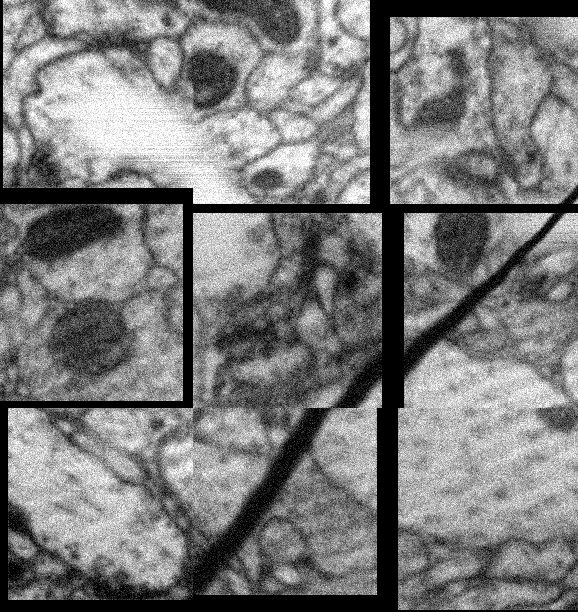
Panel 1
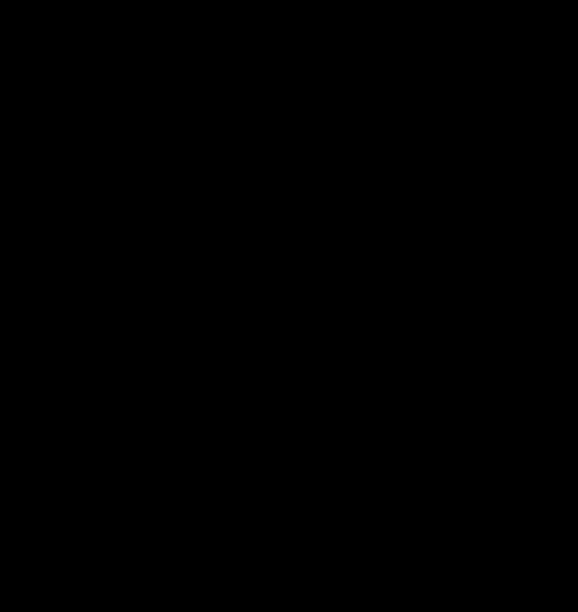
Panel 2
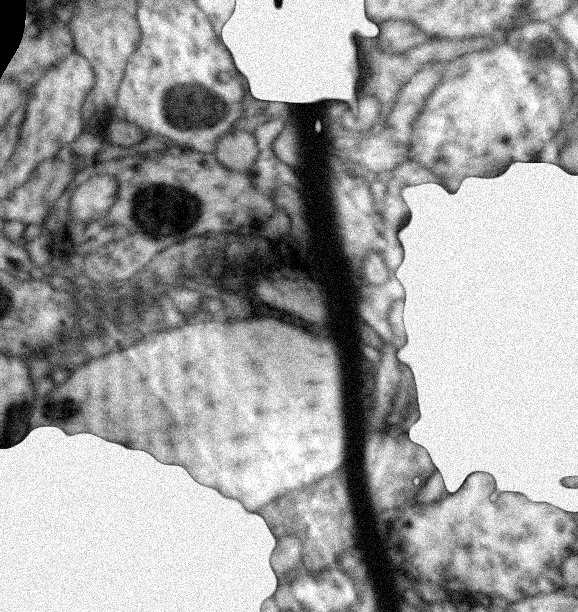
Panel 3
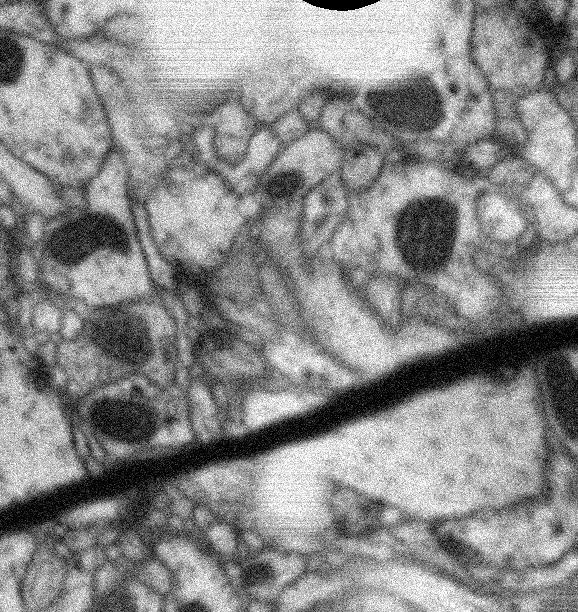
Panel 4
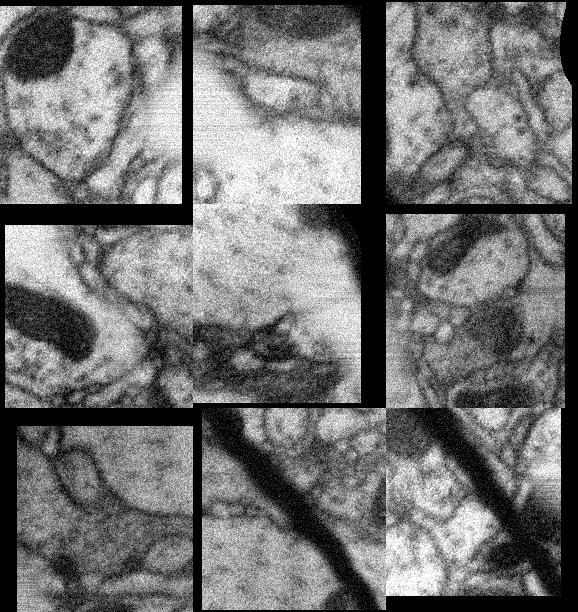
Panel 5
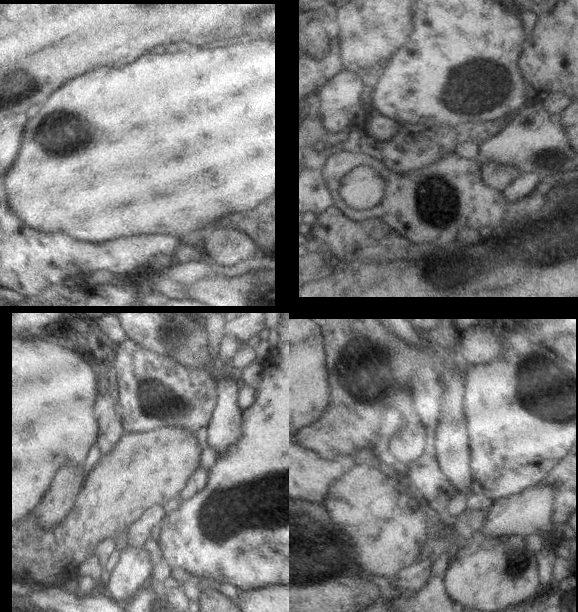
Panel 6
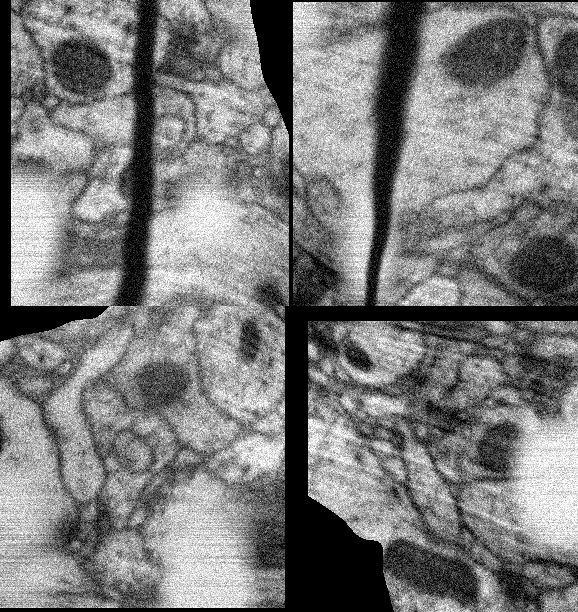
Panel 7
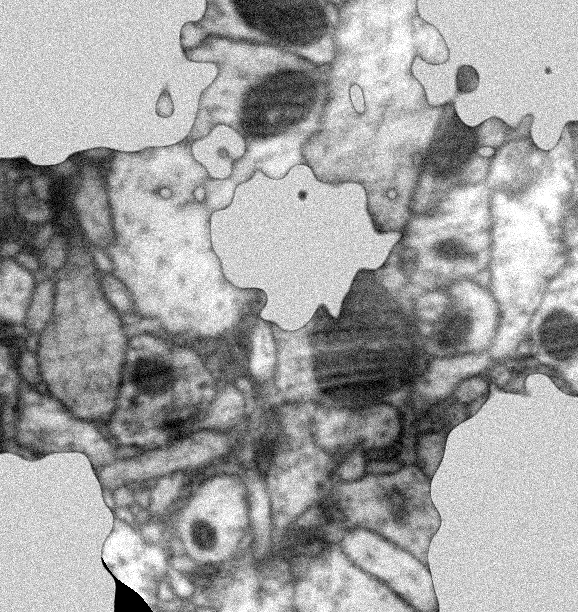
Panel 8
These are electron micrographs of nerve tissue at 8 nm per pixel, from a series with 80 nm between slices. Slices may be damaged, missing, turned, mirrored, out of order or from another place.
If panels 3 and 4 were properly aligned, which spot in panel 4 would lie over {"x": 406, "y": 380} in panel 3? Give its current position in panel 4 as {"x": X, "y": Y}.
{"x": 178, "y": 386}

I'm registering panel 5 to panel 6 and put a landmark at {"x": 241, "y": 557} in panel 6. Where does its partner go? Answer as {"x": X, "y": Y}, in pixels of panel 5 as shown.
{"x": 46, "y": 365}

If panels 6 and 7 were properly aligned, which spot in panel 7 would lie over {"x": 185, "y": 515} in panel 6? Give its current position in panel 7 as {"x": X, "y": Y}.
{"x": 496, "y": 579}

